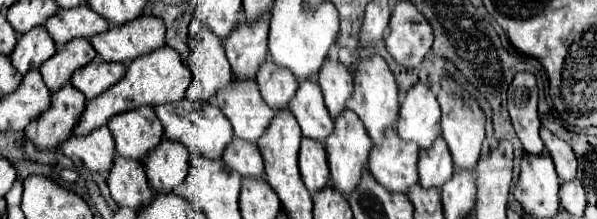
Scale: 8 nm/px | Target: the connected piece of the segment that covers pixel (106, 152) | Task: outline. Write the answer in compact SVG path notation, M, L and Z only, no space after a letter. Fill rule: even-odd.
M100 126L92 130L88 136L70 136L60 146L60 150L72 160L80 162L92 172L100 172L102 176L108 174L114 162L114 142L108 126Z

